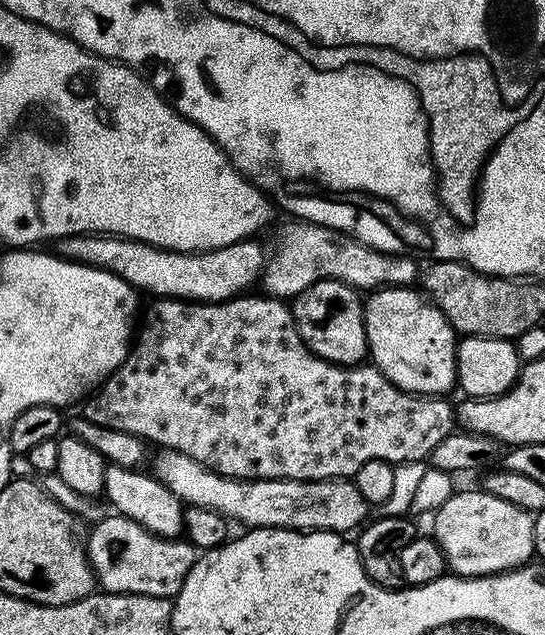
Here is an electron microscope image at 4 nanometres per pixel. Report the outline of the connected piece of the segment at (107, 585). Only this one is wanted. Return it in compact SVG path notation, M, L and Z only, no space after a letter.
M110 514L95 525L90 525L87 539L87 561L95 575L95 583L103 592L113 594L137 594L138 596L152 596L171 600L181 590L189 570L193 570L197 559L197 550L183 538L168 538L154 536L149 530L137 526L129 518L118 514Z

